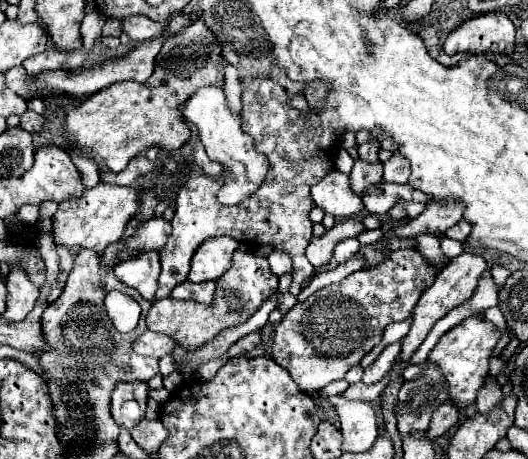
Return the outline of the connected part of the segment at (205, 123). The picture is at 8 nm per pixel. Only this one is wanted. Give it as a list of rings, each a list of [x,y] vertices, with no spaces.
[[[202,87],[184,103],[182,113],[184,113],[186,121],[190,119],[190,123],[198,129],[200,141],[202,141],[208,157],[212,161],[218,161],[222,165],[222,169],[228,171],[226,181],[218,191],[218,203],[236,205],[236,203],[242,203],[242,199],[248,199],[262,185],[262,181],[266,179],[266,173],[270,169],[270,163],[260,151],[256,151],[252,137],[242,131],[242,112],[232,115],[224,101],[226,101],[226,97],[224,97],[222,89]]]

